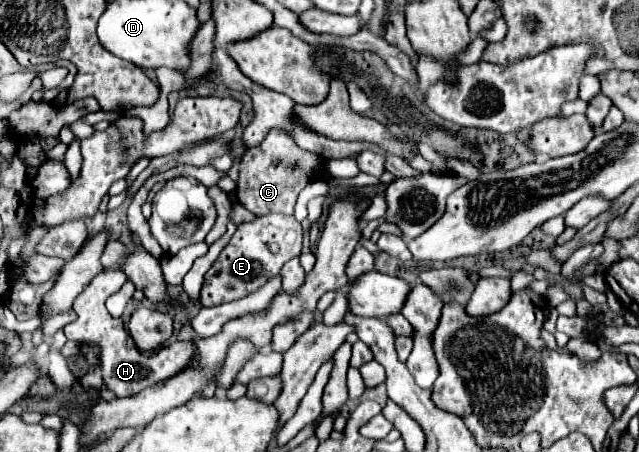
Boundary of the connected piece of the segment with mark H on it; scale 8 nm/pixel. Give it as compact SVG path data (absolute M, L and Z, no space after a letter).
M121 269L101 271L101 275L97 275L93 279L93 283L89 283L89 287L85 287L85 291L75 299L77 321L69 323L63 329L67 339L77 341L81 345L91 343L91 345L99 347L99 367L103 373L103 381L105 381L107 389L111 389L115 393L115 397L135 395L135 393L143 391L145 387L165 381L169 375L175 375L177 371L181 371L181 367L185 367L185 363L189 363L189 355L193 355L193 347L195 347L195 343L189 343L189 341L175 341L171 345L165 345L161 349L161 353L151 353L151 355L141 353L135 347L129 331L123 327L123 319L111 317L109 311L105 309L105 299L109 295L117 293L125 281L127 281L127 277Z

